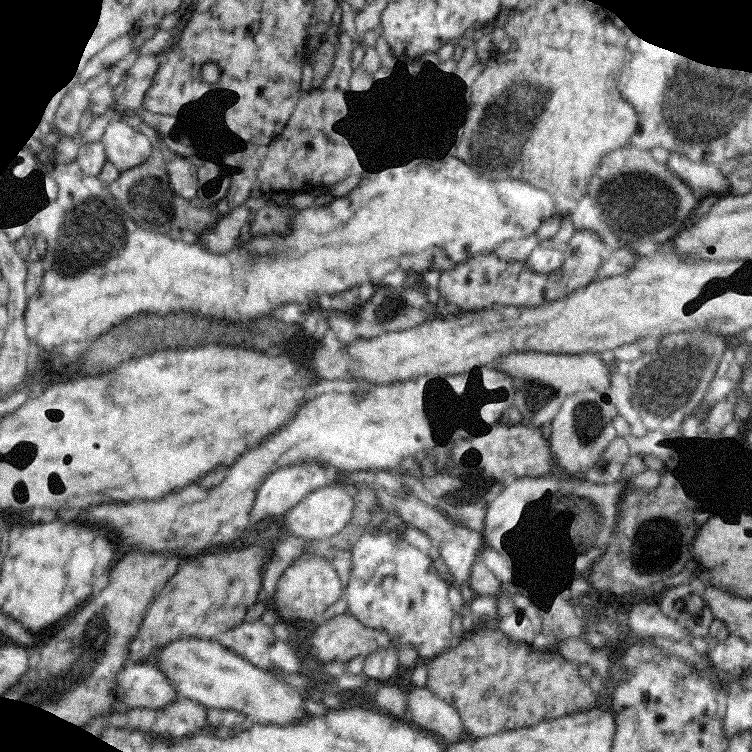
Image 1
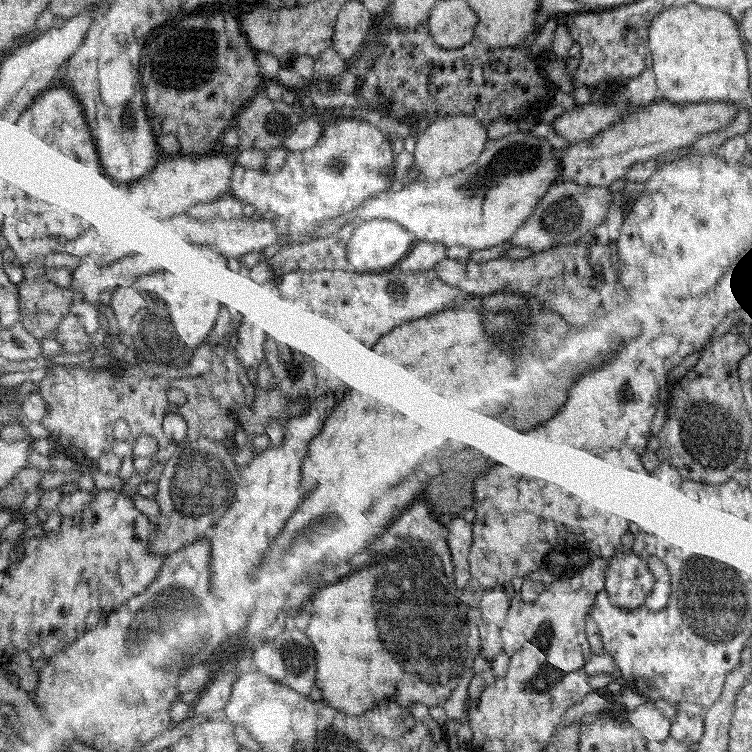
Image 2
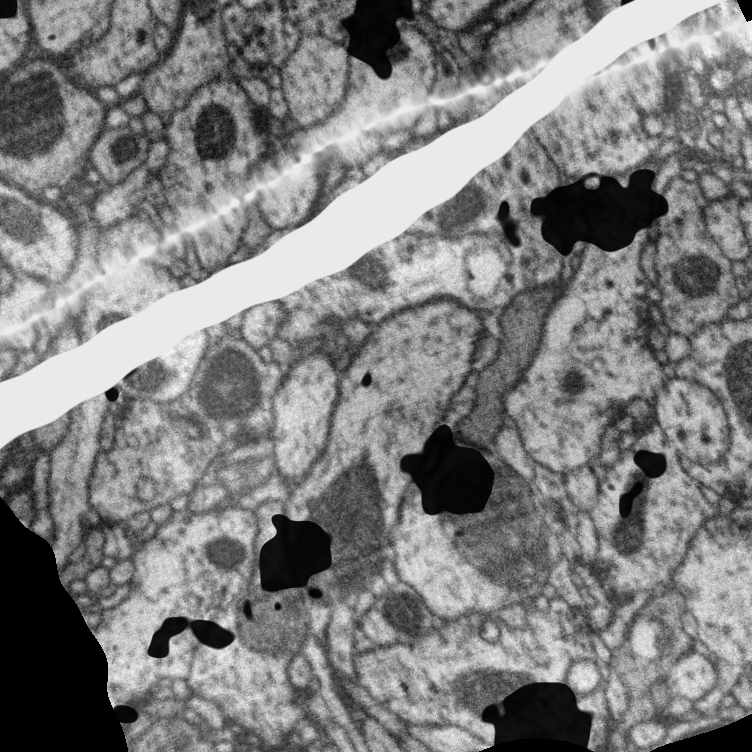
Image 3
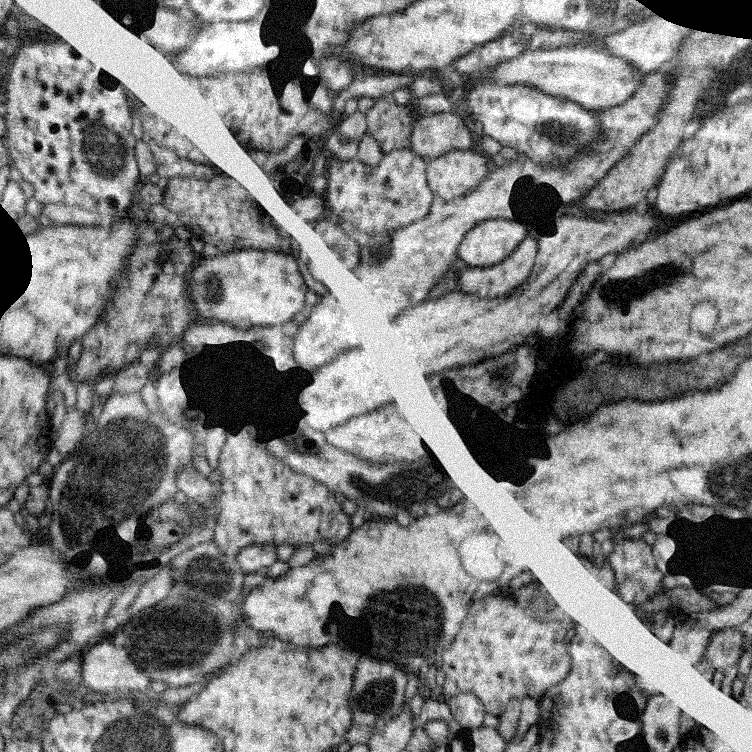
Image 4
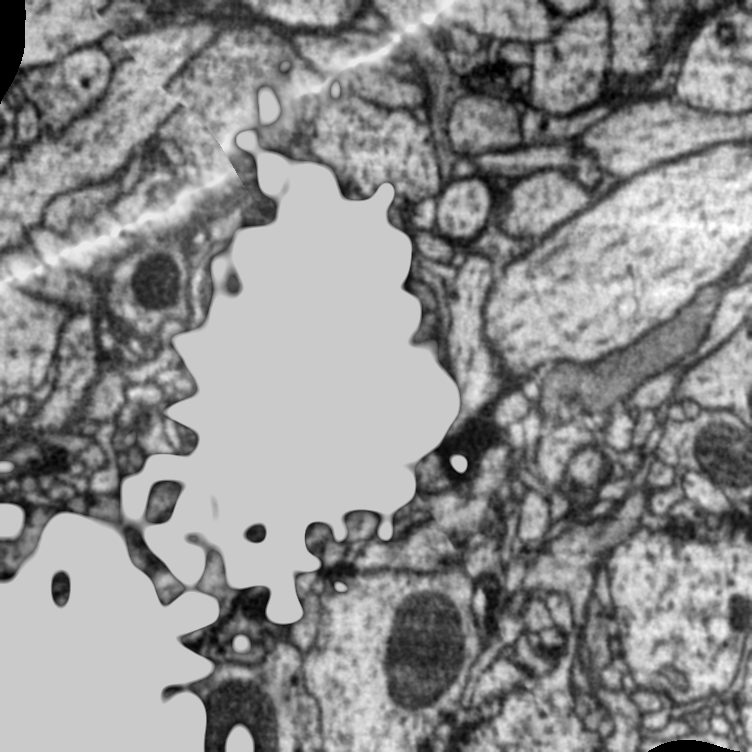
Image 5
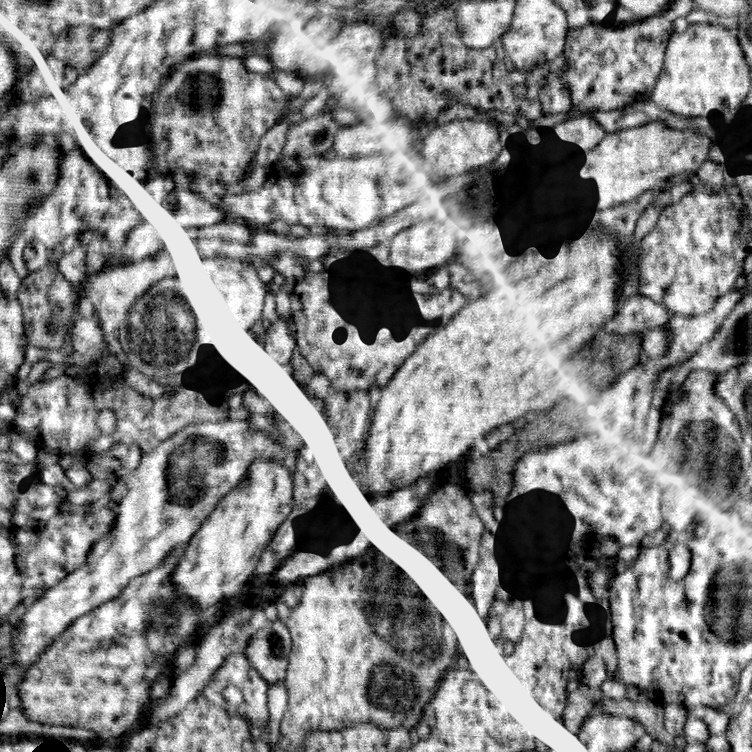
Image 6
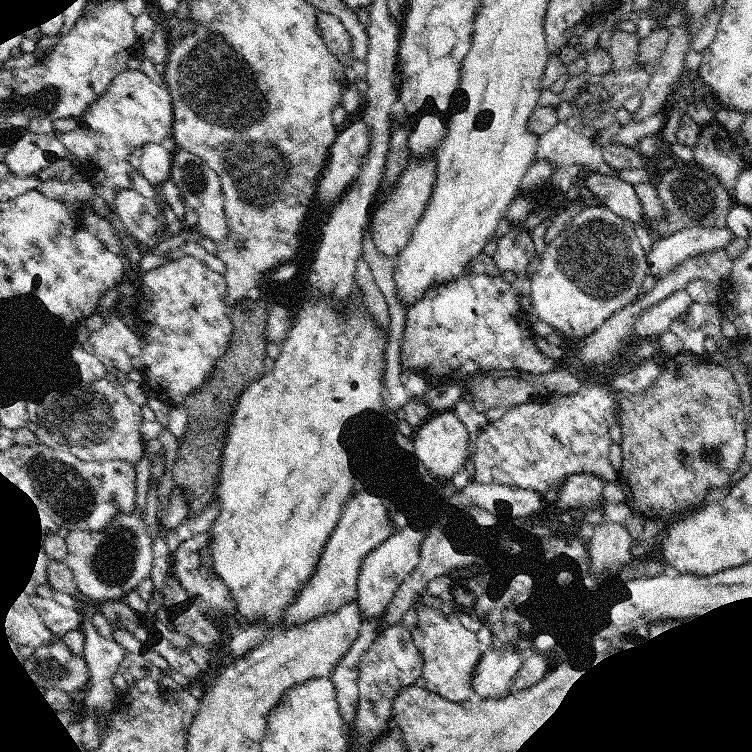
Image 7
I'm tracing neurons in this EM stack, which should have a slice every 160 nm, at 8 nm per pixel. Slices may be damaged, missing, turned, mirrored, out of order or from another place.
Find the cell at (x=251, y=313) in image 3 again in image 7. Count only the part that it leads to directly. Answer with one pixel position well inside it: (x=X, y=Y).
(x=515, y=249)

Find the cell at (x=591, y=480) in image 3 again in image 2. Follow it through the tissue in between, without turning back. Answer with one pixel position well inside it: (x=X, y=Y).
(x=494, y=605)

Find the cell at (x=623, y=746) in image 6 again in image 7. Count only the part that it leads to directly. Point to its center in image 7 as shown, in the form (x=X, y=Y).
(x=27, y=154)

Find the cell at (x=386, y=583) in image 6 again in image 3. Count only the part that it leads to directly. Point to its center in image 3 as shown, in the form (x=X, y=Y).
(x=476, y=539)

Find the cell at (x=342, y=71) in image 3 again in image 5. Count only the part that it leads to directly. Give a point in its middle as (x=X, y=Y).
(x=477, y=123)

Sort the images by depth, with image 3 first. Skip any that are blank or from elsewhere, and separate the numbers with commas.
3, 2, 6, 7, 5, 1, 4

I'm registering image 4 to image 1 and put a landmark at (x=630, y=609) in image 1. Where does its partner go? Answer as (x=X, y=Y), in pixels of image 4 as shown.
(x=132, y=222)

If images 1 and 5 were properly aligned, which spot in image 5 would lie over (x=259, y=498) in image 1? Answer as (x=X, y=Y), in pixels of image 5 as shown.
(x=539, y=201)

